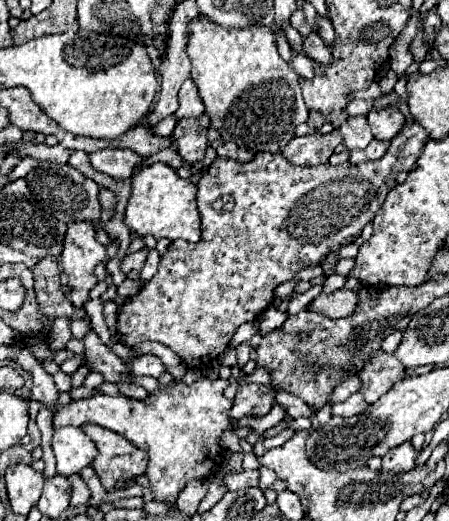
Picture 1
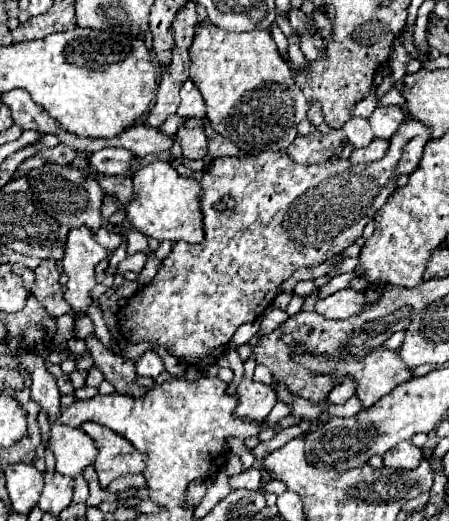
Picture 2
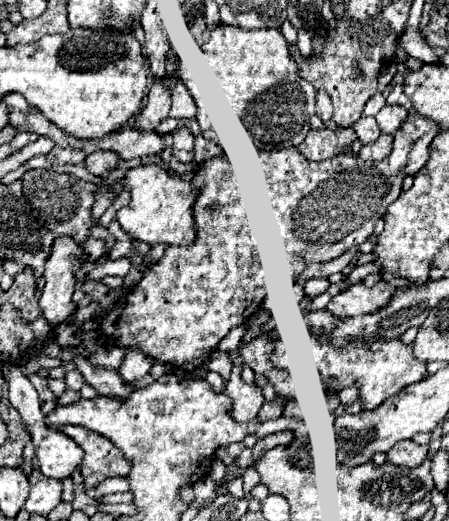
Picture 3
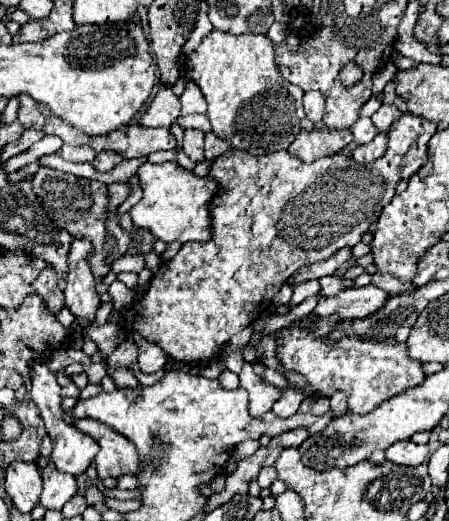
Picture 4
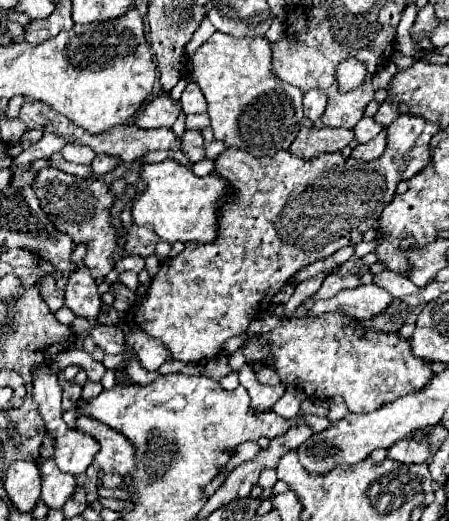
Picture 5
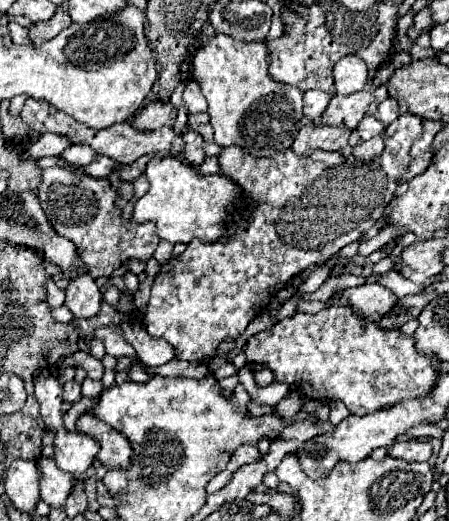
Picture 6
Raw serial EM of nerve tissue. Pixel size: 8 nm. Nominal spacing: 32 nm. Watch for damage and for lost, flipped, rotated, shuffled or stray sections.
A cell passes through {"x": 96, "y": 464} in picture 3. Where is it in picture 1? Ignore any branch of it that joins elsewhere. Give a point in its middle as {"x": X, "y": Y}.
{"x": 117, "y": 460}

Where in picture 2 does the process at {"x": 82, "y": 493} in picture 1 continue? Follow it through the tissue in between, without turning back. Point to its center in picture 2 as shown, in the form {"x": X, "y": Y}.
{"x": 81, "y": 491}

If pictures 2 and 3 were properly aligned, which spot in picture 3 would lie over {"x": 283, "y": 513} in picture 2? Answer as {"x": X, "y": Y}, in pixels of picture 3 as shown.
{"x": 267, "y": 517}

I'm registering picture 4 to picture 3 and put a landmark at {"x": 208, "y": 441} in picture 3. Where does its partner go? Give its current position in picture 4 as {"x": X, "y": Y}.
{"x": 222, "y": 437}

